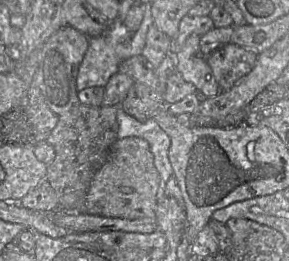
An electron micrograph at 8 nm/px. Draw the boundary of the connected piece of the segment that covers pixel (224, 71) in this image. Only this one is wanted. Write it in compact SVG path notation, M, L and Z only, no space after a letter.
M234 43L214 50L206 60L221 91L231 89L248 75L256 65L258 54Z

